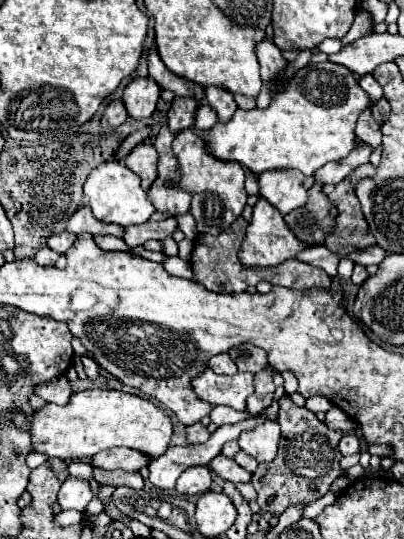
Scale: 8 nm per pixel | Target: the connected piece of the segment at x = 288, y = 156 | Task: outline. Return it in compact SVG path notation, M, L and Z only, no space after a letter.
M331 61L309 63L291 77L285 91L275 95L273 103L267 109L251 109L251 111L237 109L229 123L225 125L215 123L215 127L203 133L203 139L207 143L207 149L217 159L237 161L245 165L247 169L251 169L255 175L269 169L299 169L303 175L313 175L325 163L341 161L357 147L355 125L357 125L359 115L369 107L371 107L371 99L361 89L359 75Z

